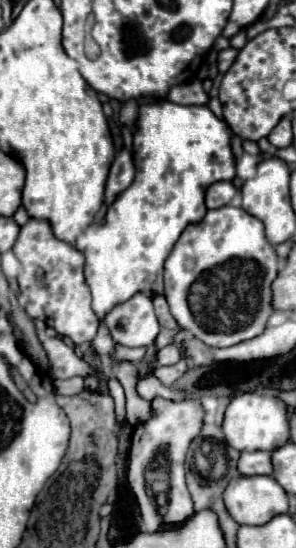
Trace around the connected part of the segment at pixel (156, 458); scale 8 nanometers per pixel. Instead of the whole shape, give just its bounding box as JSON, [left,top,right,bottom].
[128,396,204,532]

